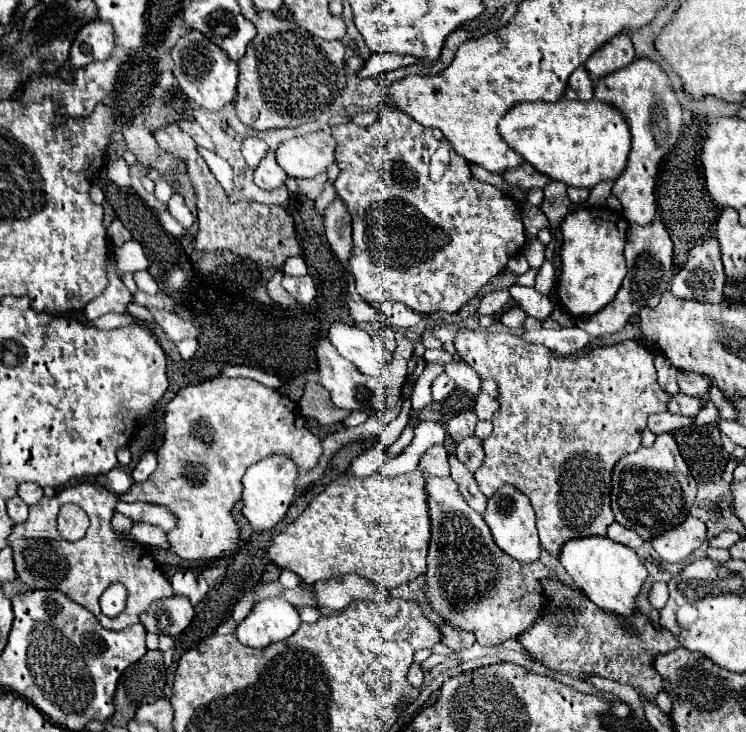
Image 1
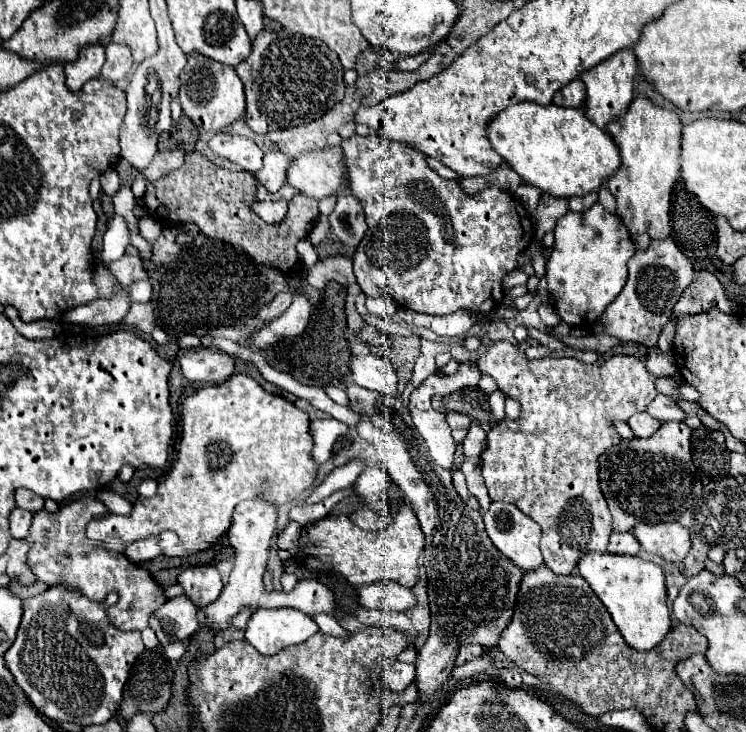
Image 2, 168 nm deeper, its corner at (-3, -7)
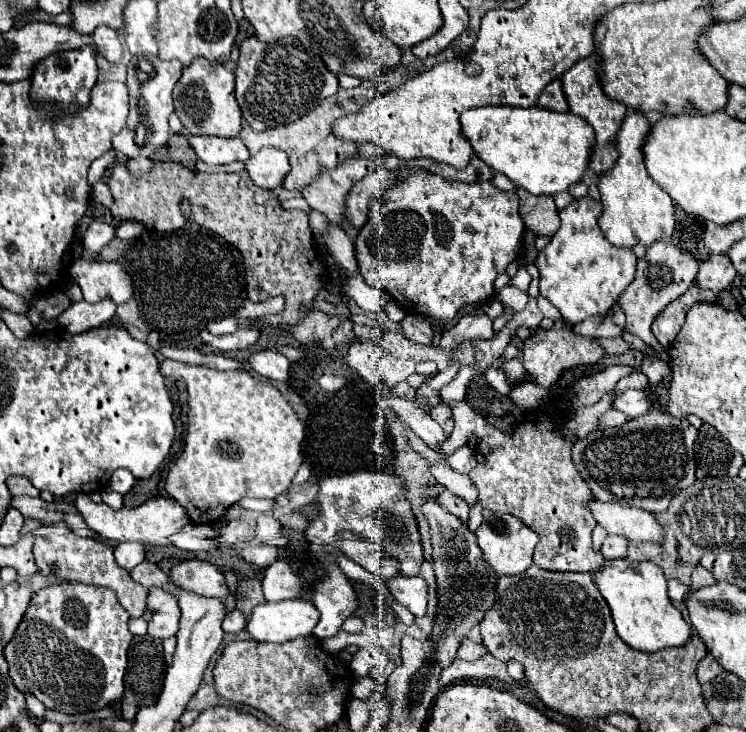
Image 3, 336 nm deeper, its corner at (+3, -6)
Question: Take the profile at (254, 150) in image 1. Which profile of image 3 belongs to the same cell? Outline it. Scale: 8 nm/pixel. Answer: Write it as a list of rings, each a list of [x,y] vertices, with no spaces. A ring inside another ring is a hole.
[[[189,136],[189,144],[193,146],[197,158],[207,164],[231,164],[231,162],[247,162],[249,150],[241,142],[241,138],[217,138],[217,136]]]

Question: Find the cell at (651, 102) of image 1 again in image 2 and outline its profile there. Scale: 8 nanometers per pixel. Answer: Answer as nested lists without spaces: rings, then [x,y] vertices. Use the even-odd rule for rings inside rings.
[[[635,97],[627,115],[607,125],[607,133],[613,137],[621,155],[621,167],[607,179],[607,187],[617,201],[617,217],[631,235],[649,233],[653,239],[667,239],[671,235],[671,195],[681,177],[681,127],[675,111],[659,109],[645,97]]]

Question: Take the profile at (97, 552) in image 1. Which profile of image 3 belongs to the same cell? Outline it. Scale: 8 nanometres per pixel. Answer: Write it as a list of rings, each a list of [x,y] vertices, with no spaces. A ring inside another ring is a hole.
[[[55,522],[55,524],[43,524],[39,528],[33,530],[35,534],[35,546],[33,546],[33,556],[37,562],[37,568],[43,576],[55,574],[63,580],[69,582],[83,582],[83,584],[95,584],[95,586],[109,586],[111,590],[115,590],[119,604],[129,612],[131,618],[141,618],[145,614],[145,606],[147,606],[147,590],[133,582],[133,578],[129,578],[129,572],[123,570],[115,558],[113,558],[113,548],[109,548],[107,544],[99,542],[99,540],[91,540],[91,538],[81,538],[77,534],[73,534],[63,522]]]

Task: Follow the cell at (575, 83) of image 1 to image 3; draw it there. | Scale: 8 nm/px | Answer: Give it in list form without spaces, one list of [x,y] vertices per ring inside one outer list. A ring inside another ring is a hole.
[[[555,78],[553,82],[549,82],[545,86],[545,90],[539,96],[537,106],[547,108],[547,110],[555,110],[555,112],[567,112],[569,110],[567,108],[565,94],[563,94],[563,86],[561,86],[561,80],[559,78]]]

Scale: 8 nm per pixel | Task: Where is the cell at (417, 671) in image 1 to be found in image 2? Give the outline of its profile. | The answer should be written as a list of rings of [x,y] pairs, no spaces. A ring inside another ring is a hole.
[[[391,661],[385,669],[385,683],[391,691],[405,691],[415,677],[415,667],[413,663],[401,663],[401,661]]]

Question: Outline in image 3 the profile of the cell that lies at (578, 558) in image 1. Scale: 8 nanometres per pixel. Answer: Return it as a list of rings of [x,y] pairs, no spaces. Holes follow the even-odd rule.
[[[619,558],[591,574],[597,590],[609,604],[617,634],[627,646],[641,652],[657,652],[661,648],[683,646],[687,642],[691,626],[671,604],[667,596],[667,580],[657,564],[649,560],[631,562],[627,558]]]

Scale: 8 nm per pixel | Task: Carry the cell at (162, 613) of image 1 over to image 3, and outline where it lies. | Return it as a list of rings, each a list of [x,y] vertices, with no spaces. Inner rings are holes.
[[[153,588],[149,590],[149,598],[147,598],[147,612],[143,616],[149,624],[149,636],[153,638],[171,638],[177,634],[179,630],[179,606],[177,600],[159,590]]]

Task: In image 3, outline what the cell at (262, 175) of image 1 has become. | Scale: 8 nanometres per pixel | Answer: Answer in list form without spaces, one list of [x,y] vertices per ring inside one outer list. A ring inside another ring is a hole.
[[[261,148],[245,162],[245,168],[253,184],[267,190],[275,190],[281,186],[281,180],[289,172],[289,160],[283,150]]]

